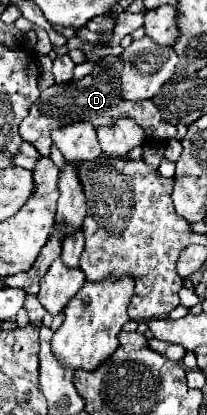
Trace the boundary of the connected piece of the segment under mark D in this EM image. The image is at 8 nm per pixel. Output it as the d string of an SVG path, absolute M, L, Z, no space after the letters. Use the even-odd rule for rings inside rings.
M104 69L98 77L94 75L86 75L80 81L70 81L70 83L60 83L60 85L52 85L48 89L42 91L42 95L36 99L36 103L32 105L28 117L24 117L24 121L20 123L20 135L24 141L32 143L40 155L50 155L50 131L70 125L70 123L78 123L78 121L90 121L96 129L98 127L106 127L116 123L120 117L130 117L136 123L140 123L140 127L146 133L146 141L154 141L164 145L168 139L176 137L176 127L172 123L168 123L166 119L162 119L160 109L154 105L152 99L146 101L126 101L120 97L120 79L118 75L112 73L112 69Z

